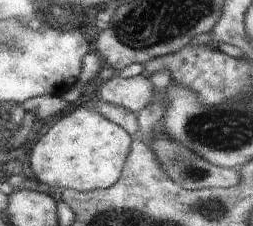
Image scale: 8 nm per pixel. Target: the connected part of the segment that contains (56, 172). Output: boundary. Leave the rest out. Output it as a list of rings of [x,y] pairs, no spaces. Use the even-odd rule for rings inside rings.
[[[78,107],[50,123],[50,128],[30,151],[35,182],[78,192],[104,190],[117,183],[131,153],[132,136],[100,112]]]

